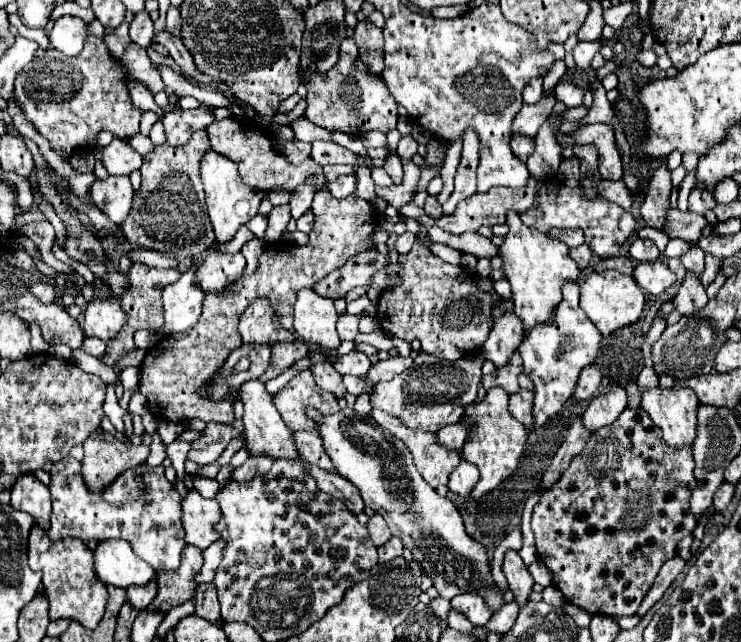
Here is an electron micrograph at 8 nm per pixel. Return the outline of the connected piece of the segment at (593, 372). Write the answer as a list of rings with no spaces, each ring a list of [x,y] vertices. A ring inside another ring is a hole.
[[[586,365],[580,375],[578,375],[578,383],[576,383],[576,391],[574,391],[574,399],[578,401],[588,401],[594,397],[598,385],[600,385],[600,369],[596,365]]]

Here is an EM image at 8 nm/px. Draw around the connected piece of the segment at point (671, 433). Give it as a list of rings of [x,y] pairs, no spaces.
[[[652,387],[642,391],[640,407],[662,429],[664,441],[674,447],[694,443],[698,397],[686,389]]]

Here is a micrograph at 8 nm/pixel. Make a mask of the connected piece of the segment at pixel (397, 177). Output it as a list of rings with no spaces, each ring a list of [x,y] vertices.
[[[388,155],[388,157],[386,157],[384,171],[392,177],[394,183],[400,183],[400,181],[402,181],[402,161],[398,159],[398,155]]]

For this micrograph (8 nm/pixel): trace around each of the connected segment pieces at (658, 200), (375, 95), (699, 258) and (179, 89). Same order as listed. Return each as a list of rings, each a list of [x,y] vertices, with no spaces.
[[[660,165],[648,179],[646,197],[640,207],[640,215],[644,217],[646,225],[662,229],[662,219],[666,215],[666,203],[670,201],[670,191],[672,191],[670,169],[666,165]]]
[[[346,37],[340,43],[340,57],[336,65],[324,73],[314,71],[306,81],[306,89],[308,89],[308,97],[306,97],[308,107],[304,115],[318,127],[324,127],[328,131],[342,131],[348,135],[360,135],[372,129],[382,133],[396,129],[398,105],[390,95],[390,91],[386,89],[382,75],[378,73],[374,75],[368,69],[368,65],[362,63],[358,47],[352,37]]]
[[[690,247],[684,255],[680,255],[680,261],[688,271],[694,271],[698,275],[704,271],[704,251],[700,247]]]
[[[158,65],[156,69],[158,69],[158,73],[160,73],[164,85],[166,85],[168,89],[172,89],[176,95],[184,97],[184,95],[190,95],[190,93],[192,93],[192,91],[190,91],[190,85],[188,85],[180,75],[176,75],[170,67],[166,67],[166,65]]]

